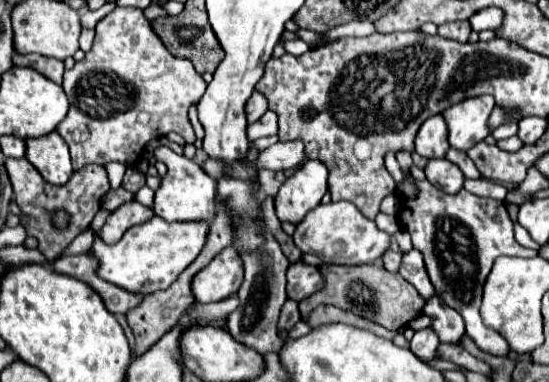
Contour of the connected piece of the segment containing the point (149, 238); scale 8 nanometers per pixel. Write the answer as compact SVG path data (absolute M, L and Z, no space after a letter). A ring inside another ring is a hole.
M154 215L150 221L130 227L122 239L114 245L94 237L88 255L98 259L96 275L112 285L118 285L130 293L148 295L160 289L168 289L178 275L196 259L202 245L206 243L208 223L206 221L186 221L186 223L166 223L162 217Z

